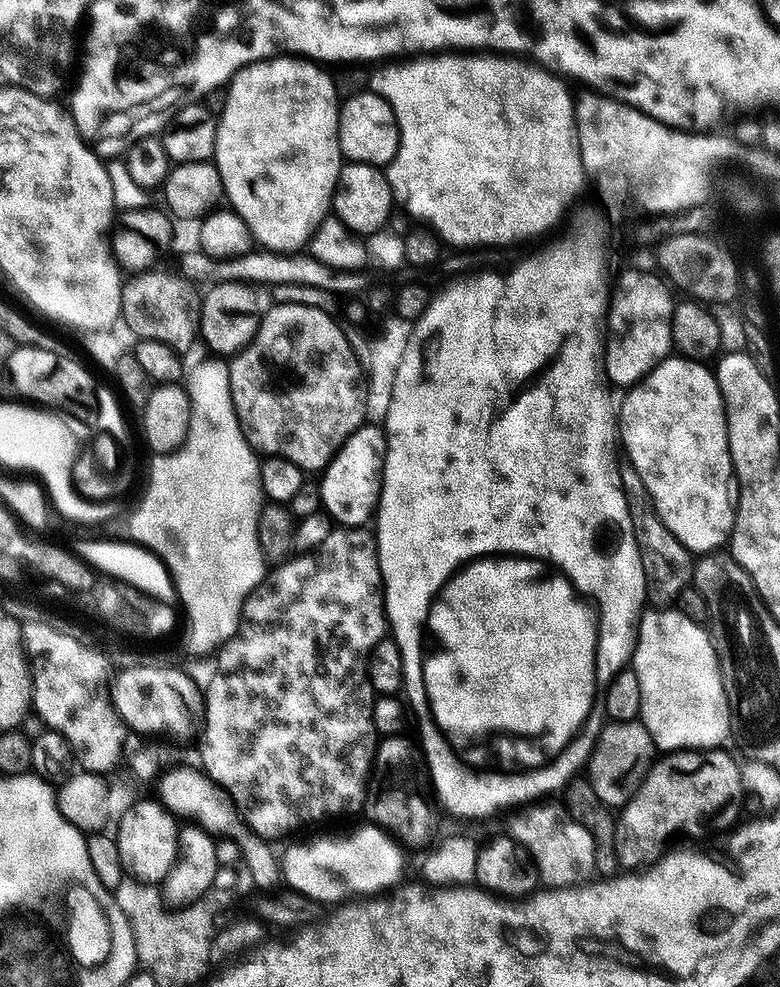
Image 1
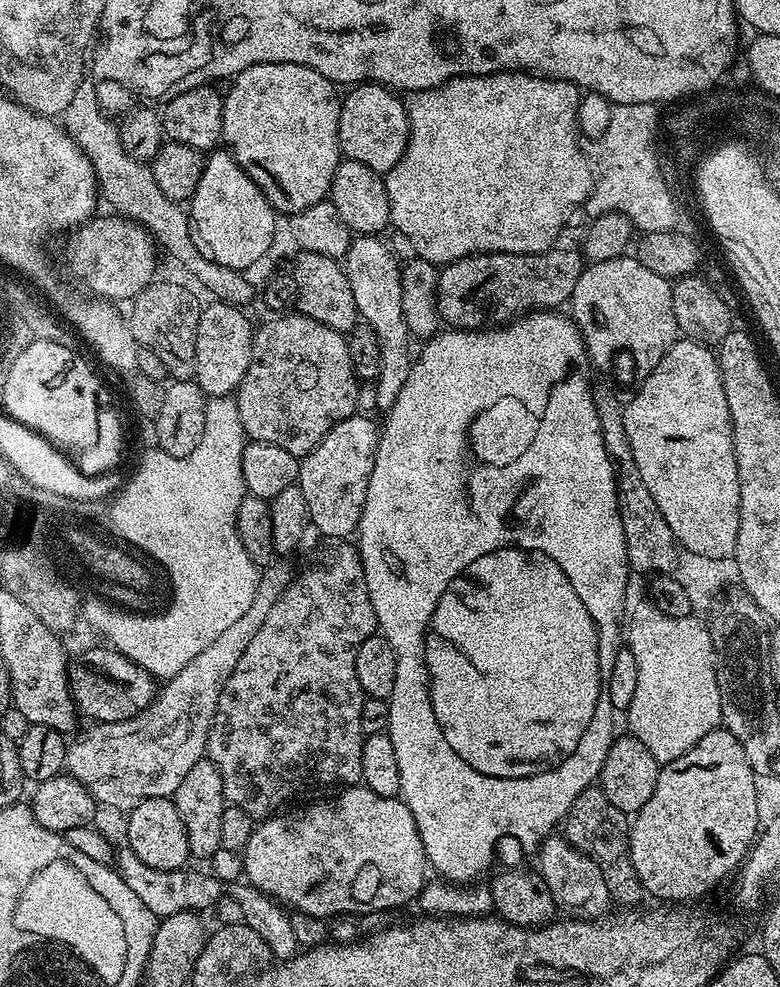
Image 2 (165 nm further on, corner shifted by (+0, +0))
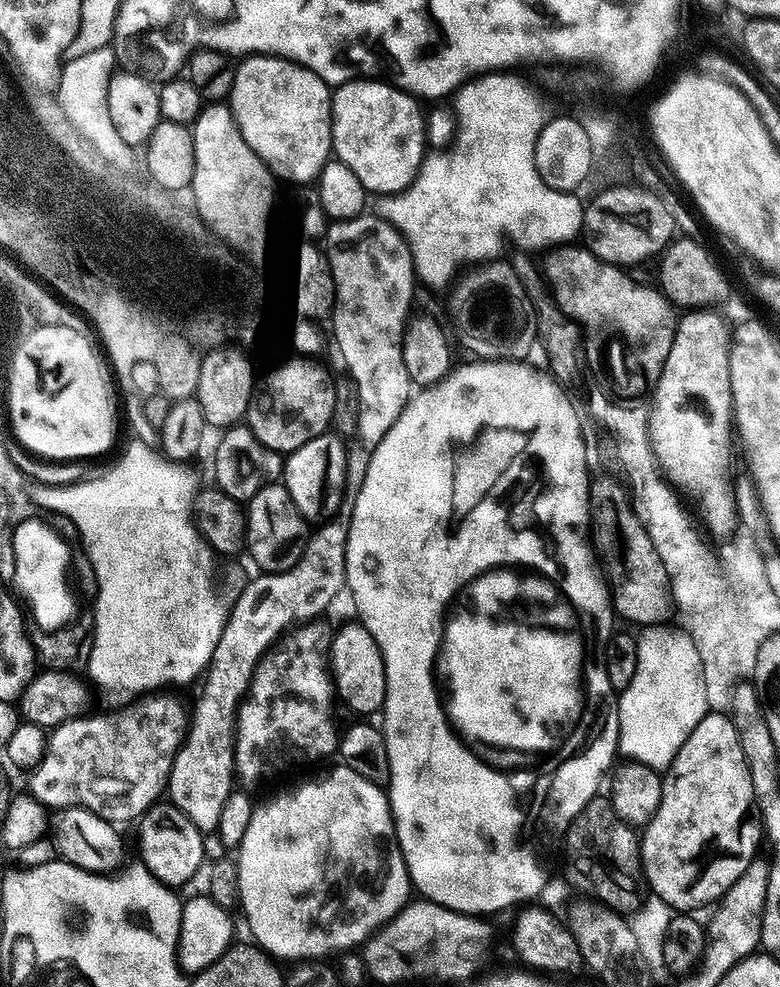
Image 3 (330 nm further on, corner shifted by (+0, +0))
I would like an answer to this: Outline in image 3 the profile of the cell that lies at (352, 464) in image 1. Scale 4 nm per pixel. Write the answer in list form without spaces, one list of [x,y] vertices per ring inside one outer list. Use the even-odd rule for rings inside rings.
[[[336,434],[318,436],[304,446],[287,453],[284,460],[282,483],[294,498],[294,506],[309,522],[328,522],[340,511],[340,504],[346,498],[346,464],[348,448],[345,441]]]

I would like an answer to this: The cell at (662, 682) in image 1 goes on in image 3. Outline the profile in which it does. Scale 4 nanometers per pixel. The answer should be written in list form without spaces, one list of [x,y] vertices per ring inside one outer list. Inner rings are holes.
[[[648,626],[641,632],[644,633],[636,636],[638,670],[634,670],[630,686],[626,686],[626,690],[619,693],[616,705],[620,727],[618,752],[621,757],[637,760],[638,763],[657,770],[666,770],[674,762],[678,750],[682,750],[682,742],[690,738],[694,726],[698,726],[698,722],[702,722],[702,718],[710,711],[706,686],[703,684],[703,666],[694,642],[679,626]]]

